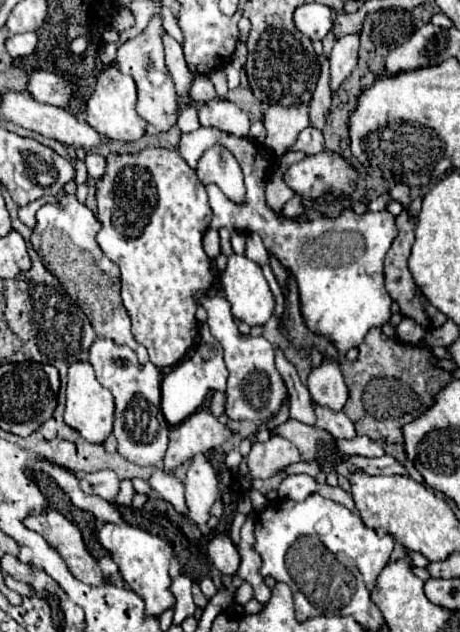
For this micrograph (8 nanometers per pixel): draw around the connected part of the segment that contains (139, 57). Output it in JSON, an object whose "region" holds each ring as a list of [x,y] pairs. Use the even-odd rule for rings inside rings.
{"region":[[[153,17],[147,25],[147,29],[137,35],[135,39],[129,39],[125,43],[119,43],[117,47],[117,63],[119,71],[127,73],[135,79],[137,85],[137,113],[143,117],[155,131],[167,131],[175,123],[175,87],[171,81],[171,75],[163,61],[163,43],[161,43],[161,17]]]}

